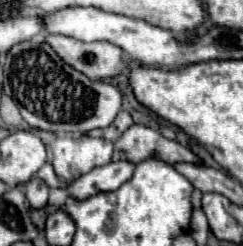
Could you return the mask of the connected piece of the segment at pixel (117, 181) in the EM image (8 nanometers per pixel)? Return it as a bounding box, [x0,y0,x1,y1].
[68,160,134,200]

